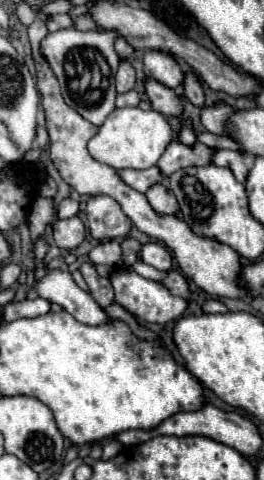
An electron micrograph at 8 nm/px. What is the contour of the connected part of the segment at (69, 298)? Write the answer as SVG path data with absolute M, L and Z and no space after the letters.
M49 270L45 278L39 282L39 286L37 284L36 290L41 298L59 304L63 310L67 310L83 324L101 326L113 320L101 306L97 306L89 292L83 292L75 284L69 272Z

